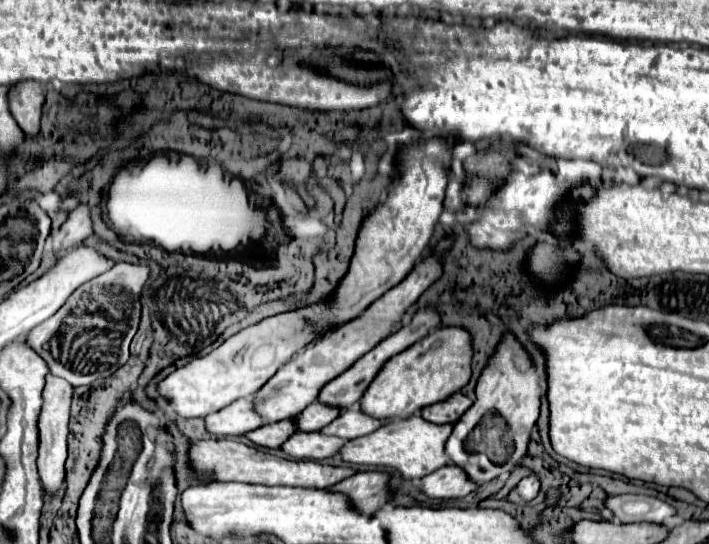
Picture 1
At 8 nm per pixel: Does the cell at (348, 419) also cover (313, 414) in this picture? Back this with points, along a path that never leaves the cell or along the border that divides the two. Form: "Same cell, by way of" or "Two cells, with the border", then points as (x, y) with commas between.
Two cells, with the border (318, 432), (319, 430), (321, 430), (321, 428), (327, 426), (327, 424), (333, 422), (333, 420), (335, 420), (335, 418), (339, 416), (340, 411)

